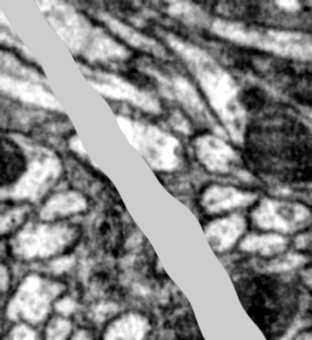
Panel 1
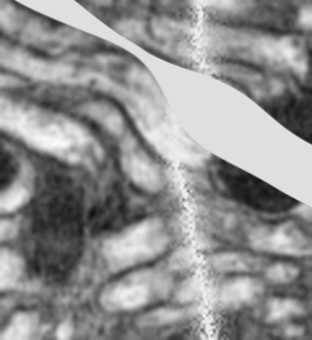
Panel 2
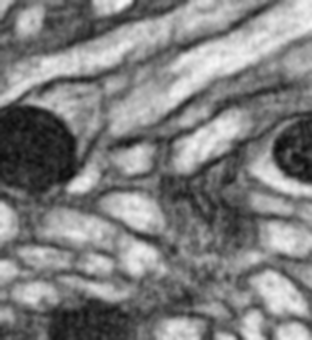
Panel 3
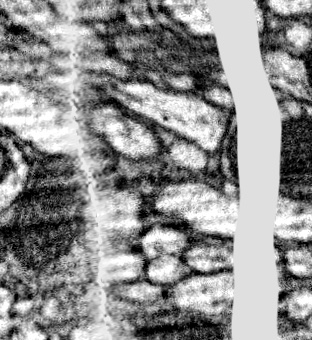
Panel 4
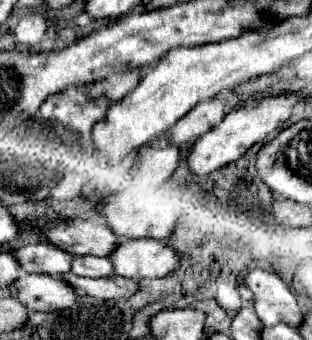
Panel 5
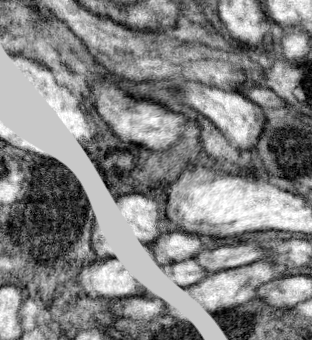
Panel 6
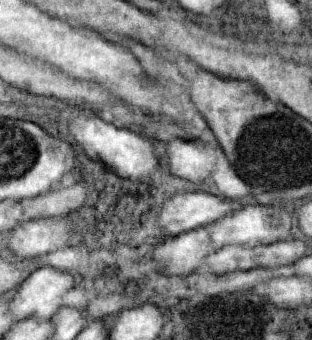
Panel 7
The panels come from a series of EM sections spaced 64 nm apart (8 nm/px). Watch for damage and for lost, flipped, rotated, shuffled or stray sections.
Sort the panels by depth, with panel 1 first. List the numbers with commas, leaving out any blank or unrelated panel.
1, 7, 3, 5, 2, 4, 6

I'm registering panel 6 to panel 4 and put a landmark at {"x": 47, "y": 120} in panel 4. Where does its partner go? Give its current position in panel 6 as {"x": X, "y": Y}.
{"x": 70, "y": 108}

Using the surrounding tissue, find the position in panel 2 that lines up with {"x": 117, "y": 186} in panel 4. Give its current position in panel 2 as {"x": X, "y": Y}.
{"x": 123, "y": 217}

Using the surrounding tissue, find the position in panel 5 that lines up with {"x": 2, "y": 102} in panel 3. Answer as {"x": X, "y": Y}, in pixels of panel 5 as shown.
{"x": 20, "y": 113}

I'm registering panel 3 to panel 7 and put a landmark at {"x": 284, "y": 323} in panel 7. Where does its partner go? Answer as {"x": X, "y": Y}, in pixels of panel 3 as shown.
{"x": 27, "y": 326}

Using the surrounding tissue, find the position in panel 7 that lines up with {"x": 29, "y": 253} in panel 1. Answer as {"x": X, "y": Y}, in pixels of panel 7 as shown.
{"x": 41, "y": 246}

